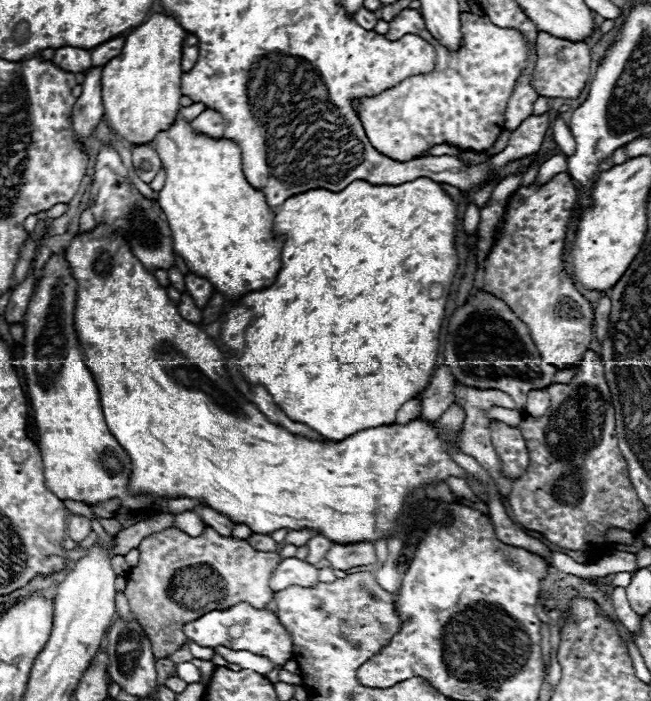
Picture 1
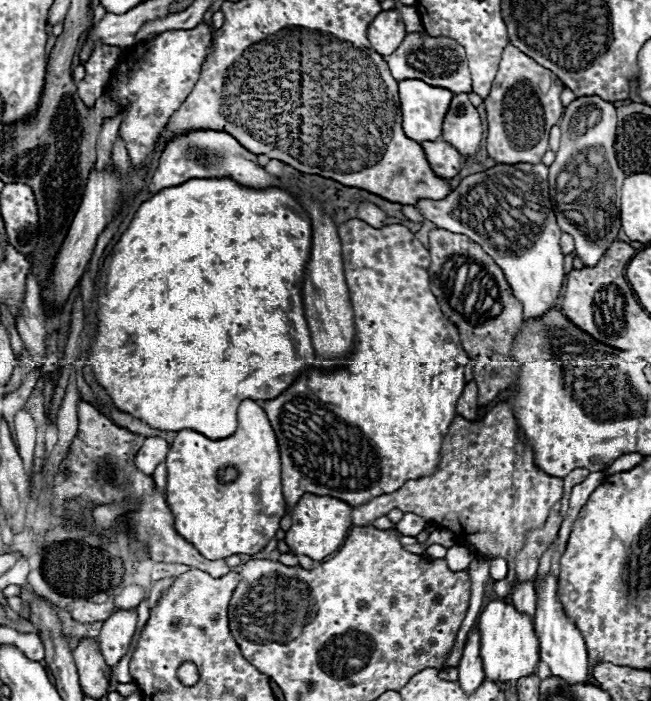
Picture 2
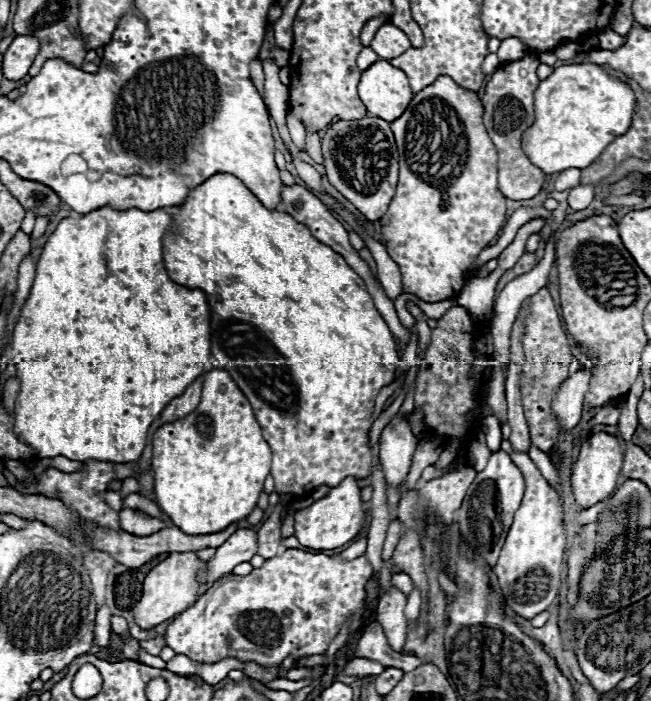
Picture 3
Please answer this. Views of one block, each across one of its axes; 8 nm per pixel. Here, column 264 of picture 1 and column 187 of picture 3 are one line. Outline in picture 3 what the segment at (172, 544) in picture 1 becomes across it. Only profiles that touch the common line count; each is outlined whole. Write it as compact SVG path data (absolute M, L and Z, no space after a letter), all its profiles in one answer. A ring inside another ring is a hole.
M172 552L164 562L156 564L144 578L142 596L138 604L132 608L136 624L142 630L152 630L160 622L184 612L188 606L194 604L200 584L194 580L196 572L204 568L204 560L200 560L194 552Z

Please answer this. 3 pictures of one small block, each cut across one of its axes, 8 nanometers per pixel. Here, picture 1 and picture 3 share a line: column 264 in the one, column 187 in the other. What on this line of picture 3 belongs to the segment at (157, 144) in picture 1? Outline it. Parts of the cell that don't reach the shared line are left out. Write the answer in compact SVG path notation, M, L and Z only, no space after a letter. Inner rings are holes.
M214 174L212 178L202 182L196 190L192 190L184 204L164 208L164 210L173 214L174 224L176 224L176 232L168 234L164 238L164 266L168 270L168 276L186 288L198 288L198 290L206 292L210 308L212 308L212 320L210 320L210 324L212 324L212 360L222 370L230 372L230 376L236 380L236 384L240 386L244 396L250 400L254 414L258 418L258 424L262 426L264 440L272 448L272 478L276 482L276 492L280 494L280 504L278 504L278 510L274 510L272 516L258 530L258 554L264 558L272 558L272 556L276 556L276 550L280 546L280 512L288 504L292 504L296 498L310 496L310 492L316 490L316 486L336 486L348 476L362 480L372 474L370 468L374 464L376 448L370 446L368 434L374 424L376 396L380 394L382 388L390 386L396 378L401 359L398 353L398 344L394 340L388 324L384 322L380 312L374 308L370 294L366 292L366 284L344 262L344 258L340 258L340 254L336 254L330 246L324 246L320 240L316 240L312 236L312 232L308 230L308 226L304 226L302 222L296 222L290 214L264 208L258 202L258 198L236 176Z

